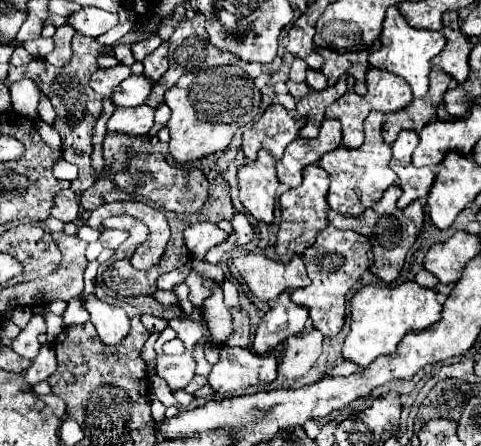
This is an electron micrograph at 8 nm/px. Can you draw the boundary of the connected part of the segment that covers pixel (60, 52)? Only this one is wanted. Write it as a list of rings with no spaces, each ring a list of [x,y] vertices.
[[[65,25],[65,27],[59,27],[59,29],[57,29],[57,33],[53,35],[55,51],[53,51],[51,55],[47,55],[47,63],[55,65],[55,67],[63,67],[63,65],[69,63],[71,53],[73,53],[73,49],[71,49],[71,39],[73,39],[73,35],[75,35],[73,27],[67,27],[67,25]]]

